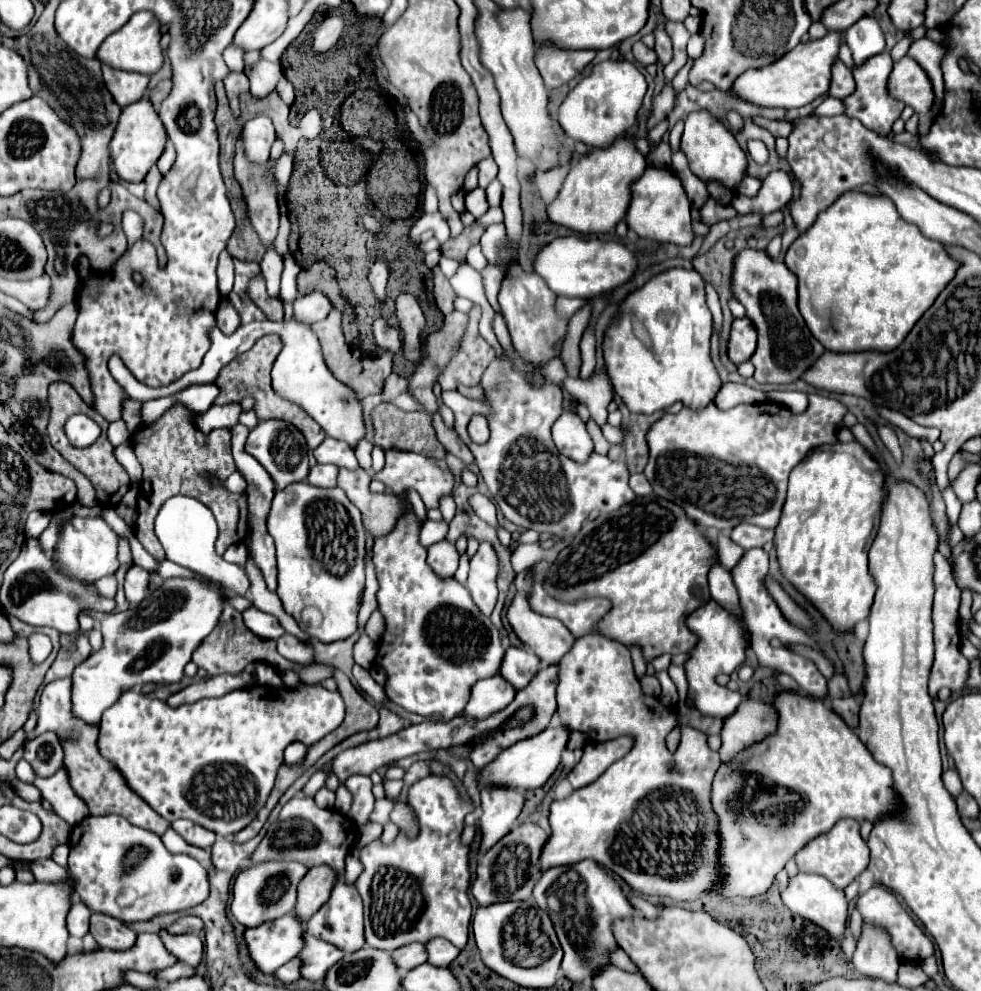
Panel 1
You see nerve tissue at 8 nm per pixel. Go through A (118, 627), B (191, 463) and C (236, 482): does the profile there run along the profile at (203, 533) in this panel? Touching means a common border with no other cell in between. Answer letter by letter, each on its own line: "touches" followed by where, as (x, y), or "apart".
A: touches (216, 581)
B: touches (199, 502)
C: apart

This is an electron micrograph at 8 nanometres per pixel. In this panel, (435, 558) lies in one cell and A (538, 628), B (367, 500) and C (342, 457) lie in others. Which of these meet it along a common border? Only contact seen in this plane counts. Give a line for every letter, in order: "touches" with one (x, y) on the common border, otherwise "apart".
A: apart
B: apart
C: apart

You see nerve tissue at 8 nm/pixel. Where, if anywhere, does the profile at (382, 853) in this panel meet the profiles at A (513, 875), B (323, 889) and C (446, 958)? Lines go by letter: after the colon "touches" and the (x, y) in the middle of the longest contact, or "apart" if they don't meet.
A: touches (470, 887)
B: apart
C: touches (447, 940)

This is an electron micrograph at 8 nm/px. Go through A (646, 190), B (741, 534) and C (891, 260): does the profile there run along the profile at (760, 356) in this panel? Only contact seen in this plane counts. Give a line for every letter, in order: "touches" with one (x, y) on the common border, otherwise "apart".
A: apart
B: apart
C: touches (798, 306)

